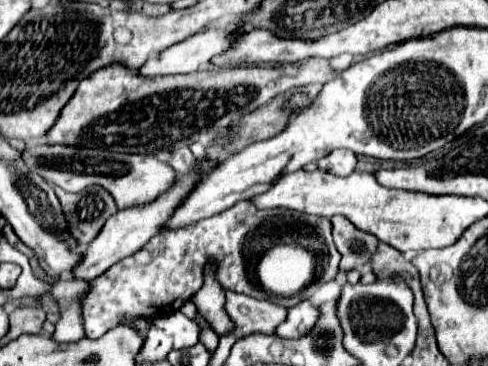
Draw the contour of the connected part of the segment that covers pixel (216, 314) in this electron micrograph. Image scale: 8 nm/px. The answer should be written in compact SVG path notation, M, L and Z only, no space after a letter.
M208 261L204 265L204 283L198 293L192 295L190 301L196 305L196 309L204 315L204 319L218 335L226 335L226 331L232 329L232 321L226 317L224 311L224 289L218 285L214 261Z

